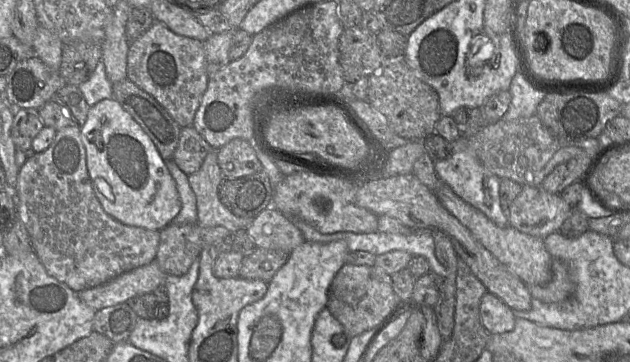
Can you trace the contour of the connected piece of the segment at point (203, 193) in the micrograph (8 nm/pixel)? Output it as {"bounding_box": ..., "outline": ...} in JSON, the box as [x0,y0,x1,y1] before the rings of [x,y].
{"bounding_box":[188,149,254,233],"outline":[[[216,149],[207,154],[200,169],[188,175],[188,179],[196,195],[199,225],[223,226],[231,233],[249,228],[254,218],[236,216],[219,198],[219,186],[223,175],[218,164]]]}

